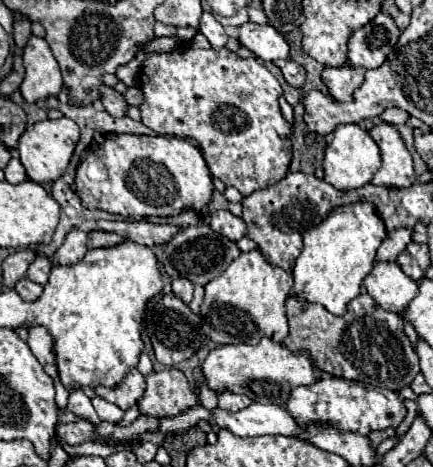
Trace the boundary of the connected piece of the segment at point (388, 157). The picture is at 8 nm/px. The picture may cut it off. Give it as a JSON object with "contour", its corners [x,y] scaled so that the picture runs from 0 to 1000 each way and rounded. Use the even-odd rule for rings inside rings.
{"contour":[[[878,263],[859,272],[855,289],[873,306],[878,332],[882,332],[882,358],[864,375],[859,392],[905,400],[905,405],[947,400],[961,388],[961,375],[952,362],[952,336],[933,315],[915,272],[901,263]]]}

